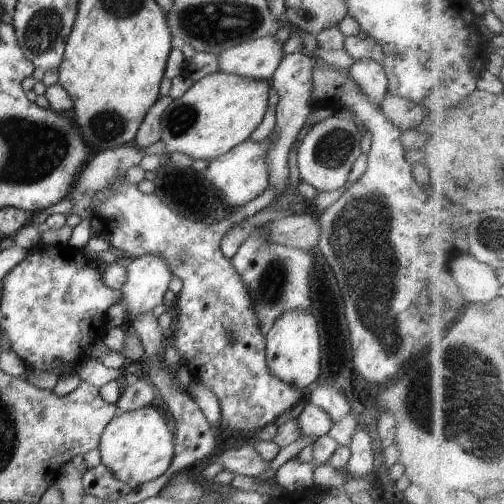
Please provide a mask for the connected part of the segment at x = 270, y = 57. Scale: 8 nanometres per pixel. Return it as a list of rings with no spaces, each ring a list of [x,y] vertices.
[[[270,34],[241,42],[217,55],[218,70],[253,80],[269,80],[284,55],[282,45]]]

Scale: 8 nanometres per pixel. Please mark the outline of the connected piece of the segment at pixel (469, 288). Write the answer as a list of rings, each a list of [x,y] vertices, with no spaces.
[[[457,254],[449,271],[469,303],[487,304],[499,296],[502,284],[497,280],[496,270],[475,260],[473,255]]]

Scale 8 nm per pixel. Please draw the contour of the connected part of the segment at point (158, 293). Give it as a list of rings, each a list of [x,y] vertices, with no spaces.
[[[151,254],[135,257],[125,272],[125,282],[118,289],[121,294],[120,303],[125,306],[127,313],[123,327],[128,329],[131,320],[164,302],[163,294],[173,274],[161,256]]]

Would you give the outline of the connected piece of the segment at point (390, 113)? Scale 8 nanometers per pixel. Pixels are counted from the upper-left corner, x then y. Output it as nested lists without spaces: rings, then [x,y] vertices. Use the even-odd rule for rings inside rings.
[[[386,93],[381,101],[381,112],[393,126],[399,128],[400,132],[409,128],[420,128],[427,116],[421,106],[389,93]]]

